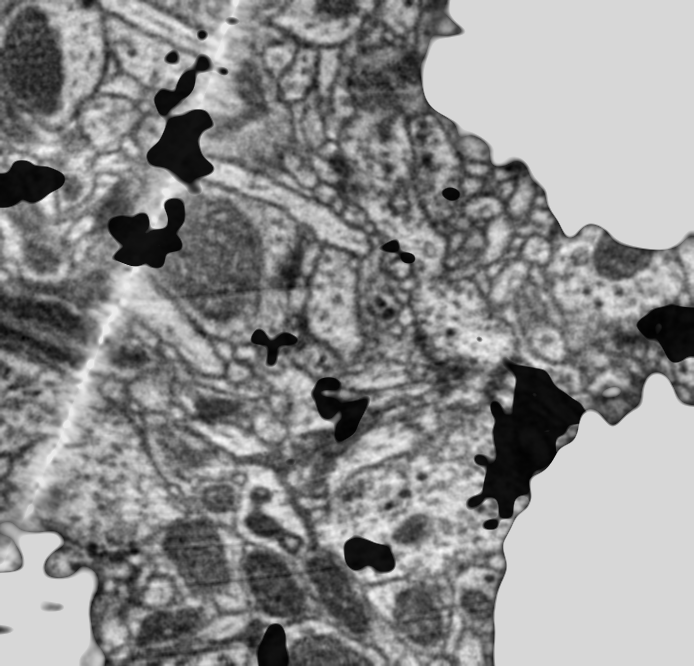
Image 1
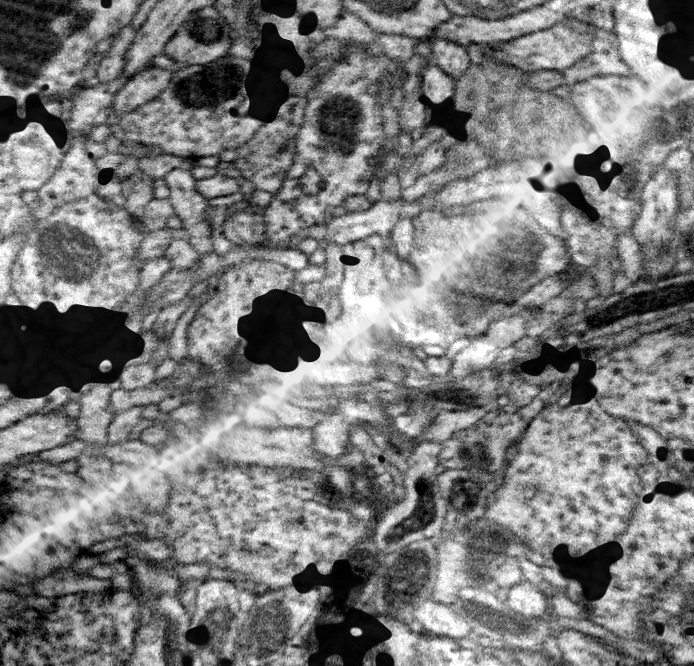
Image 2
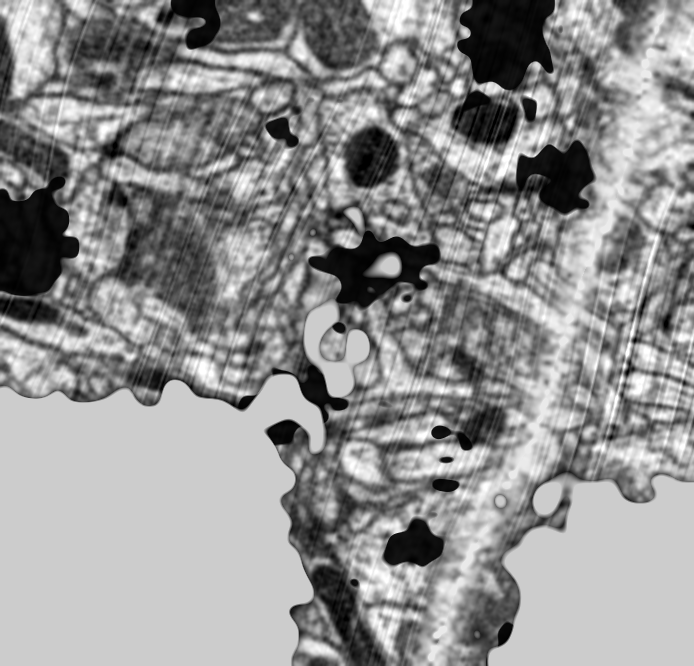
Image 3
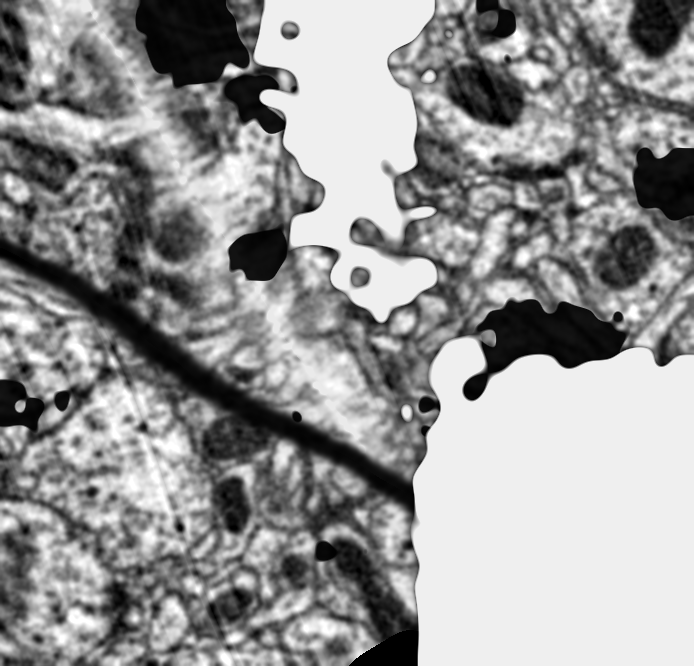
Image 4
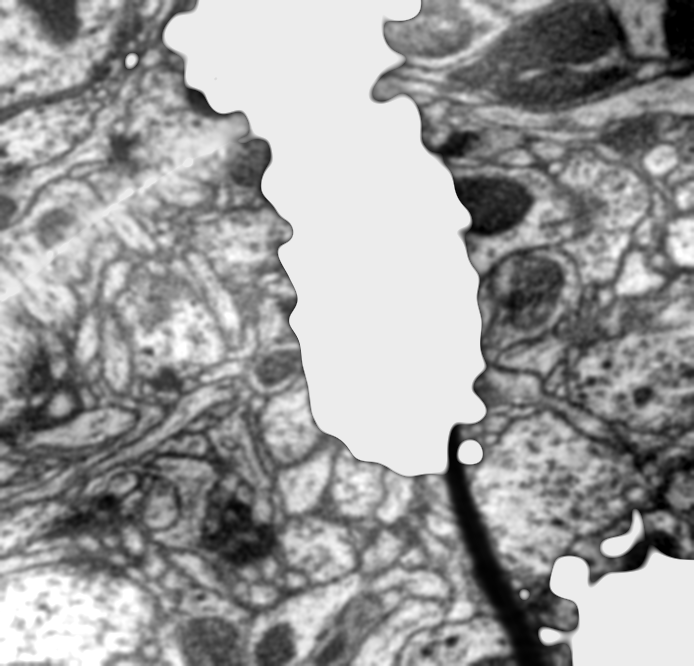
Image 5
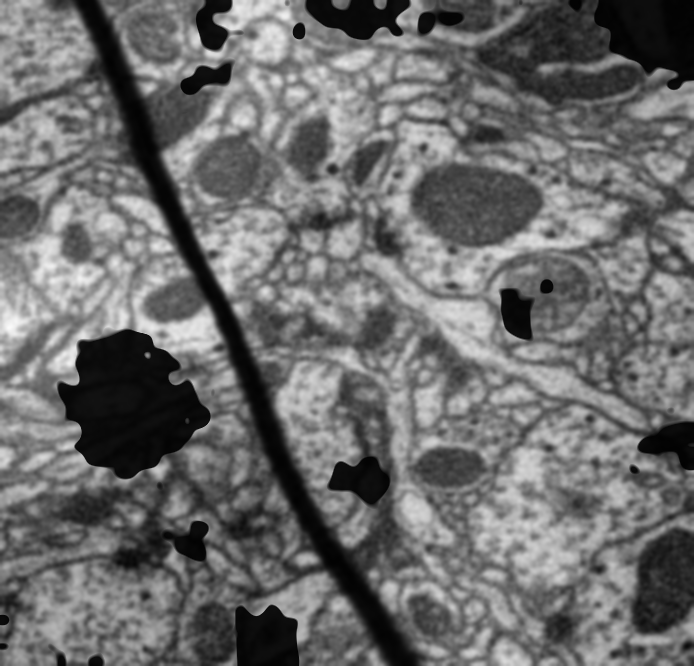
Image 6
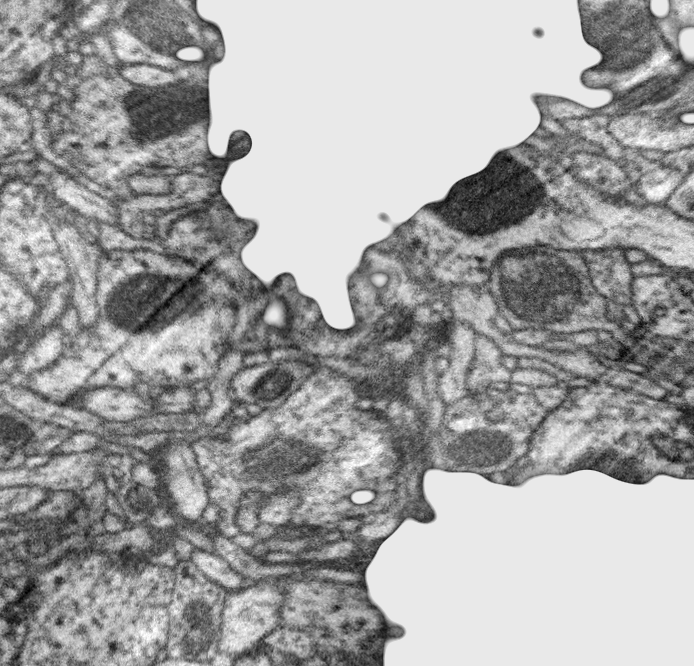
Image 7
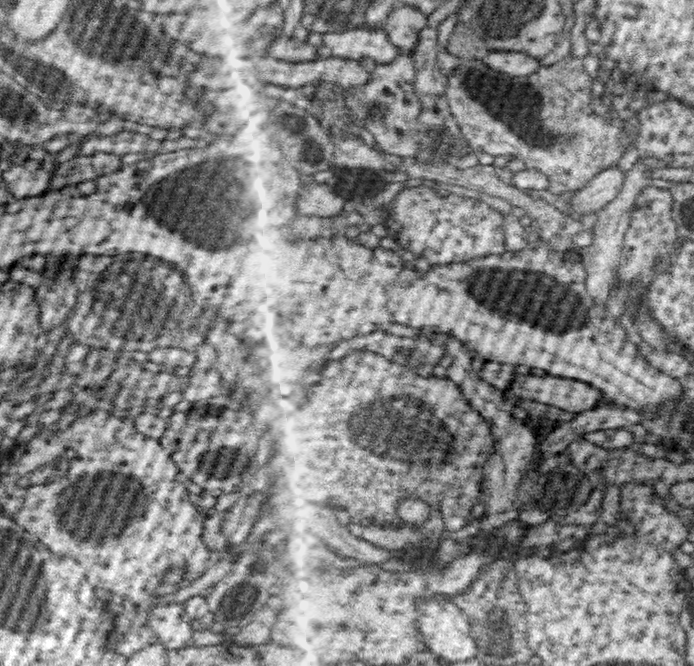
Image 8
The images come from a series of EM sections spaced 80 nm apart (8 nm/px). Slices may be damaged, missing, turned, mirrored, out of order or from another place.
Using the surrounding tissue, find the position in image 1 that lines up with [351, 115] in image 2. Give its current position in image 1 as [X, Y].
[368, 127]

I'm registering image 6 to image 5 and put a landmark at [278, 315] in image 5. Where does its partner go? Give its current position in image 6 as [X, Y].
[254, 325]

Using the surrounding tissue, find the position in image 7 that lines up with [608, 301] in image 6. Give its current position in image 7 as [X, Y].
[596, 296]

